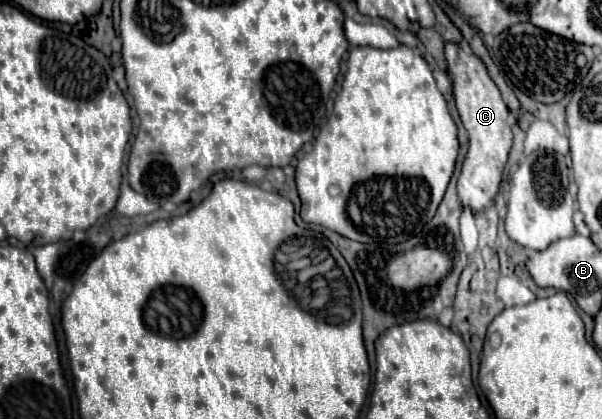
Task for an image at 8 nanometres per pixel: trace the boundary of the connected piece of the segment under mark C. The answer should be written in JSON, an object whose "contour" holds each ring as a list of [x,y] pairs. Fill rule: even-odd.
{"contour":[[[448,43],[446,61],[448,61],[448,73],[452,77],[452,85],[454,85],[456,107],[458,107],[462,125],[466,127],[470,137],[470,147],[462,165],[462,173],[458,177],[458,199],[462,207],[470,209],[472,213],[482,213],[494,205],[496,195],[500,191],[502,173],[512,147],[512,131],[508,123],[510,111],[504,105],[498,87],[488,77],[484,63],[466,47],[466,43],[462,45]]]}

